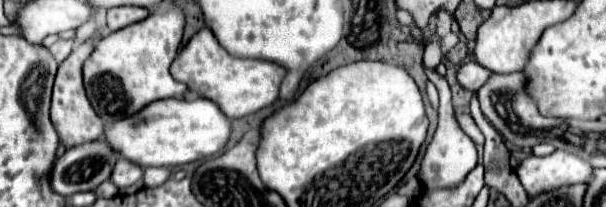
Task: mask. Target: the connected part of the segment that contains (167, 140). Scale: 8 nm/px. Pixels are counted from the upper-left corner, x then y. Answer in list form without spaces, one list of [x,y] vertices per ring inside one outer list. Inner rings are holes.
[[[164,99],[154,101],[134,113],[134,117],[124,117],[106,125],[104,139],[120,149],[120,155],[138,167],[176,167],[196,159],[210,157],[218,153],[230,137],[230,119],[218,109],[216,103],[208,99]]]

